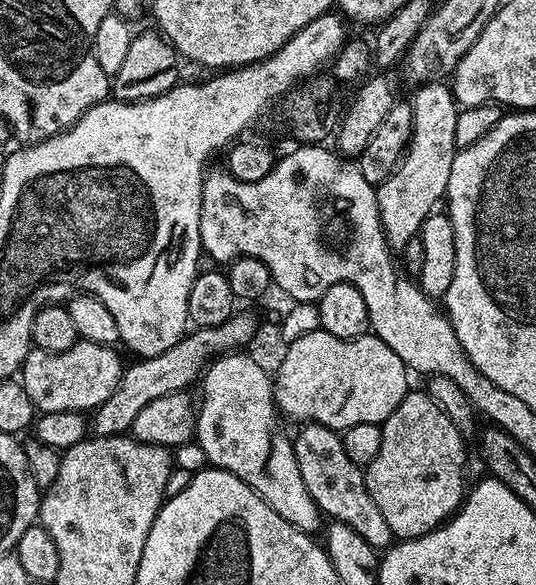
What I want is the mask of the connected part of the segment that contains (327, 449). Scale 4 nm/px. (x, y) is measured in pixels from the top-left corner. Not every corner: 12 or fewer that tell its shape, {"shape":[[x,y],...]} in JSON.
{"shape":[[324,424],[298,436],[321,513],[377,550],[394,533],[343,439]]}

